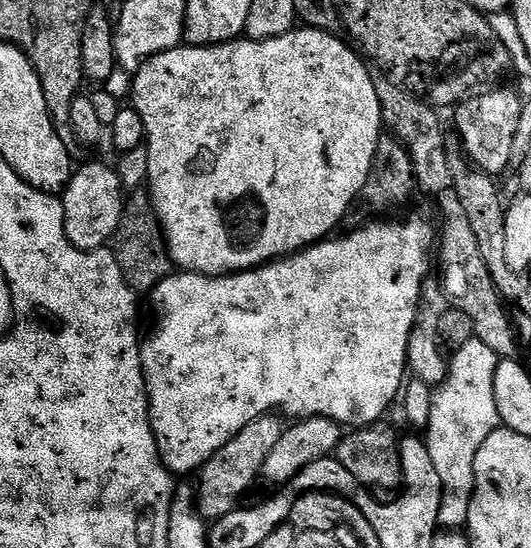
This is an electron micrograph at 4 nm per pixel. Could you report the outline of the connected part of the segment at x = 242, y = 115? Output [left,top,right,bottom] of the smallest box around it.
[132,27,384,277]

